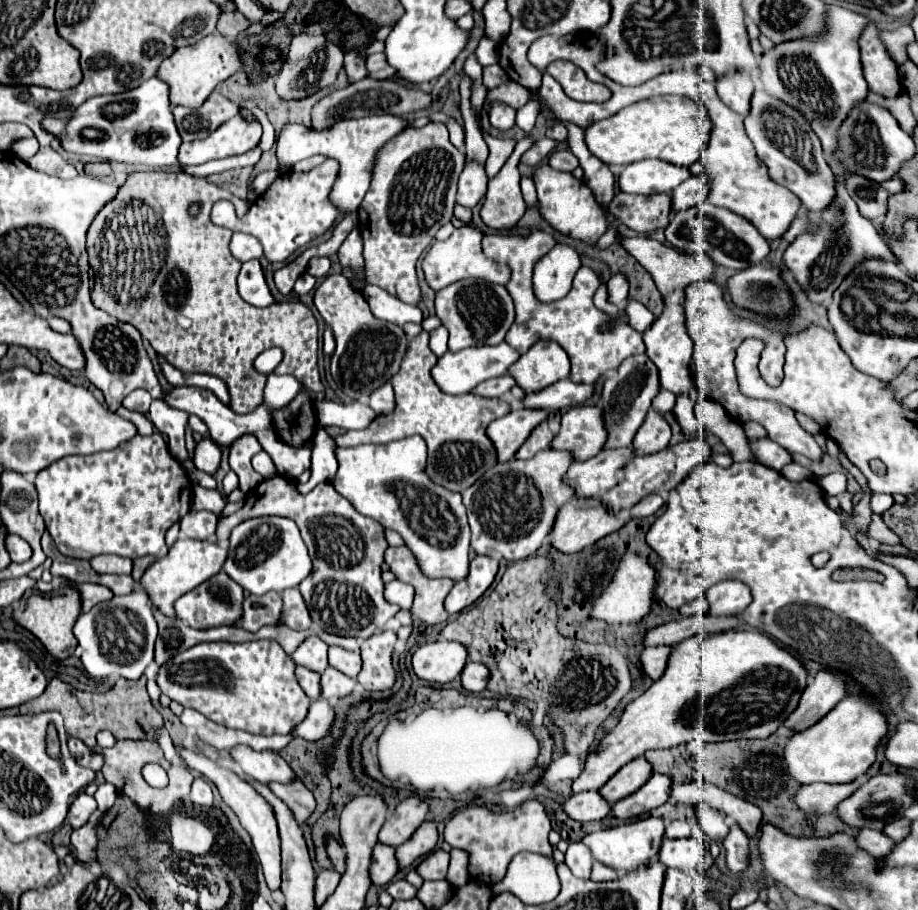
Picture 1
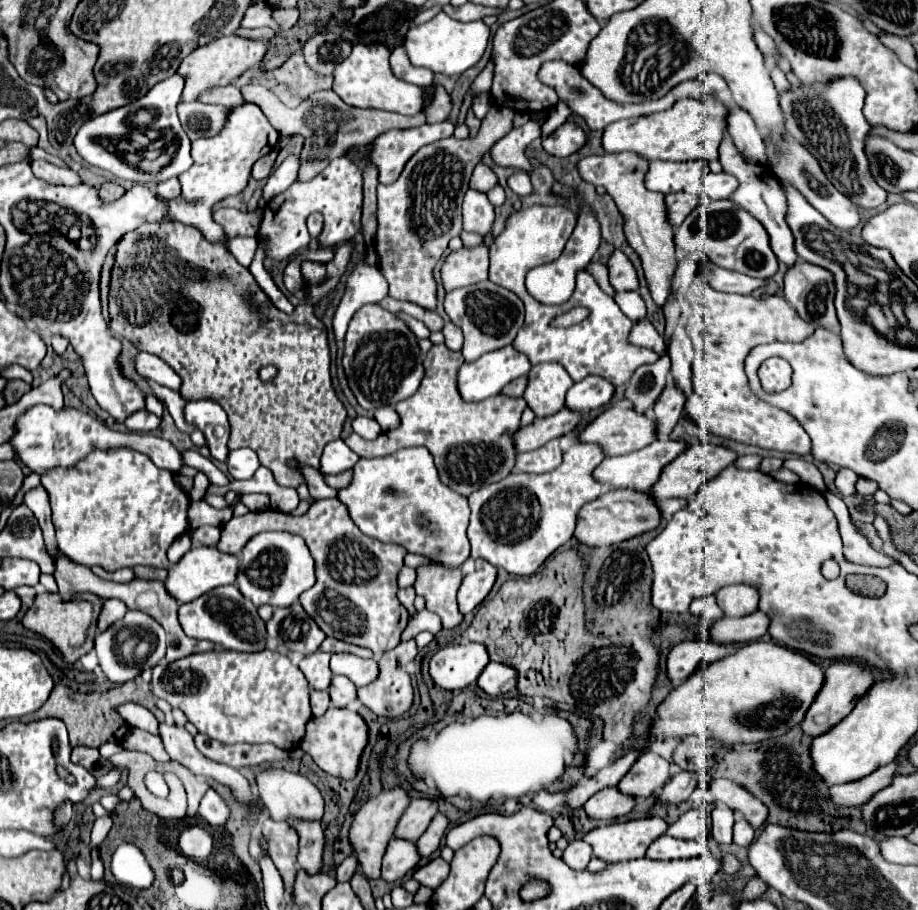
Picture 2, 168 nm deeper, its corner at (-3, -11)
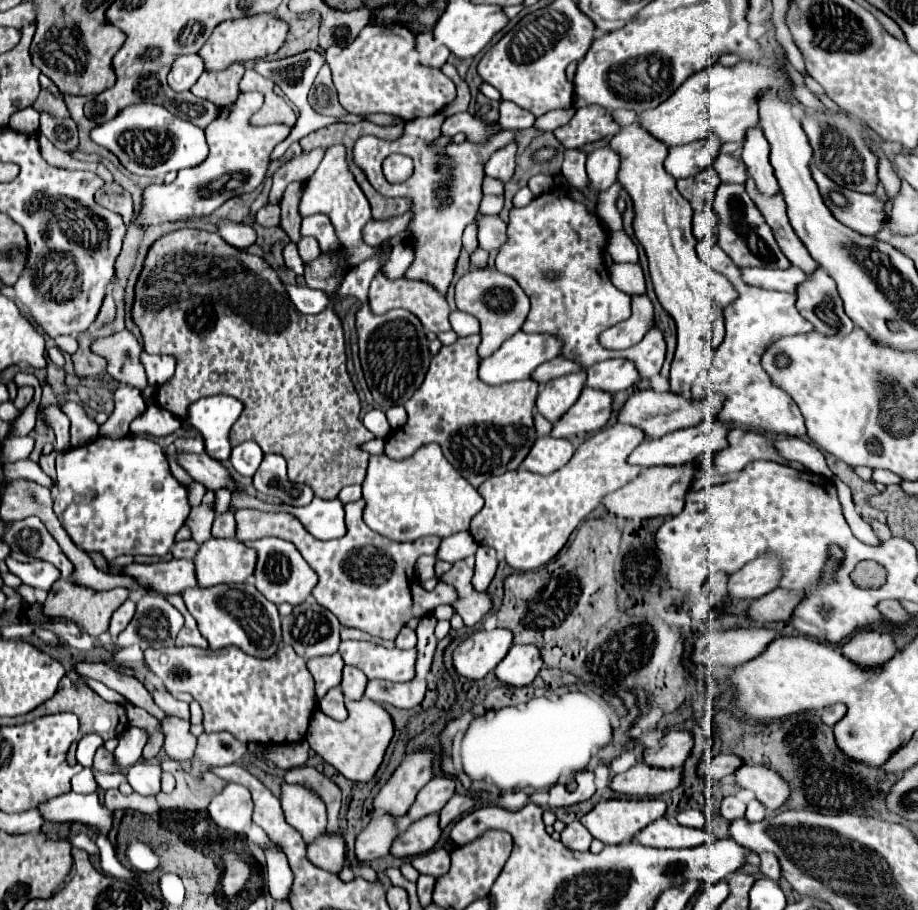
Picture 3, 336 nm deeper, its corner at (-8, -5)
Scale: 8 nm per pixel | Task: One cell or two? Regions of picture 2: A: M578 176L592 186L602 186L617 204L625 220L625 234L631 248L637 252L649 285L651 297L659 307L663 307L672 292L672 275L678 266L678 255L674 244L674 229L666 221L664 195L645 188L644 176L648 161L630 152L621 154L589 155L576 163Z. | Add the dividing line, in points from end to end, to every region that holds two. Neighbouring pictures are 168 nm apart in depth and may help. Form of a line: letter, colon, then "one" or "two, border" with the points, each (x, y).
A: one

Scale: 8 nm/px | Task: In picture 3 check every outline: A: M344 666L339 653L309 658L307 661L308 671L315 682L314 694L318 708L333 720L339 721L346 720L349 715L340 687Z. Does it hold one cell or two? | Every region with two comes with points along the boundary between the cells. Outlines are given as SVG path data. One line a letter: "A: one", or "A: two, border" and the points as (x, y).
A: two, border (339, 687), (333, 687), (318, 704)

